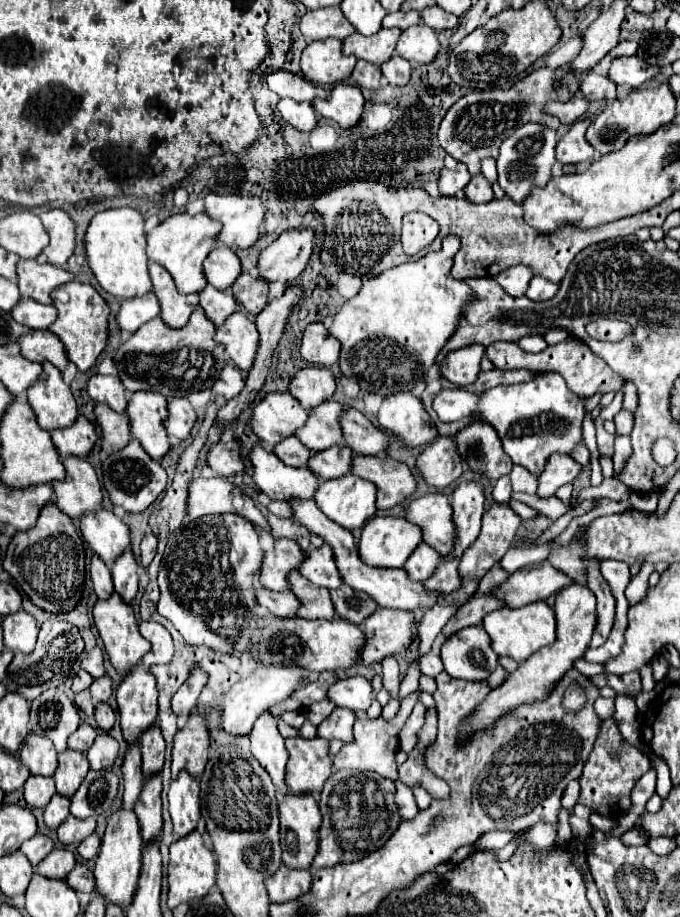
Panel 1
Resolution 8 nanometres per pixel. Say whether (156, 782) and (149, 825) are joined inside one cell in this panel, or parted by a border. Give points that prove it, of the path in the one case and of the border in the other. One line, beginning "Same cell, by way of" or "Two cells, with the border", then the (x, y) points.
Same cell, by way of (149, 803)

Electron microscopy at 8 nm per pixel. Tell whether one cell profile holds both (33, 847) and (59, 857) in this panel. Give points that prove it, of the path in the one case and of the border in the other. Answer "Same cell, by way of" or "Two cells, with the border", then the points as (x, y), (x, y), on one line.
Two cells, with the border (34, 868), (39, 863), (42, 863), (44, 858), (56, 846)

